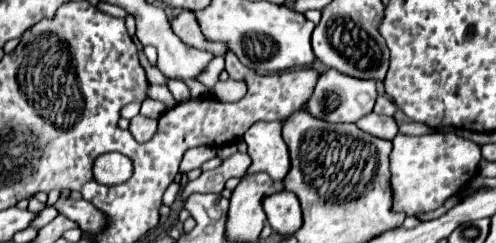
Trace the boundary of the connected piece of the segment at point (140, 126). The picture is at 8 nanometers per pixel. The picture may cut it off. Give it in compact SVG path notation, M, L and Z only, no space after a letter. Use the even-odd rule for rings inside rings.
M136 115L136 117L130 121L128 131L132 133L132 137L134 137L138 143L144 143L144 141L150 141L150 139L152 139L152 135L156 133L156 125L158 125L156 119L148 119L148 117Z

